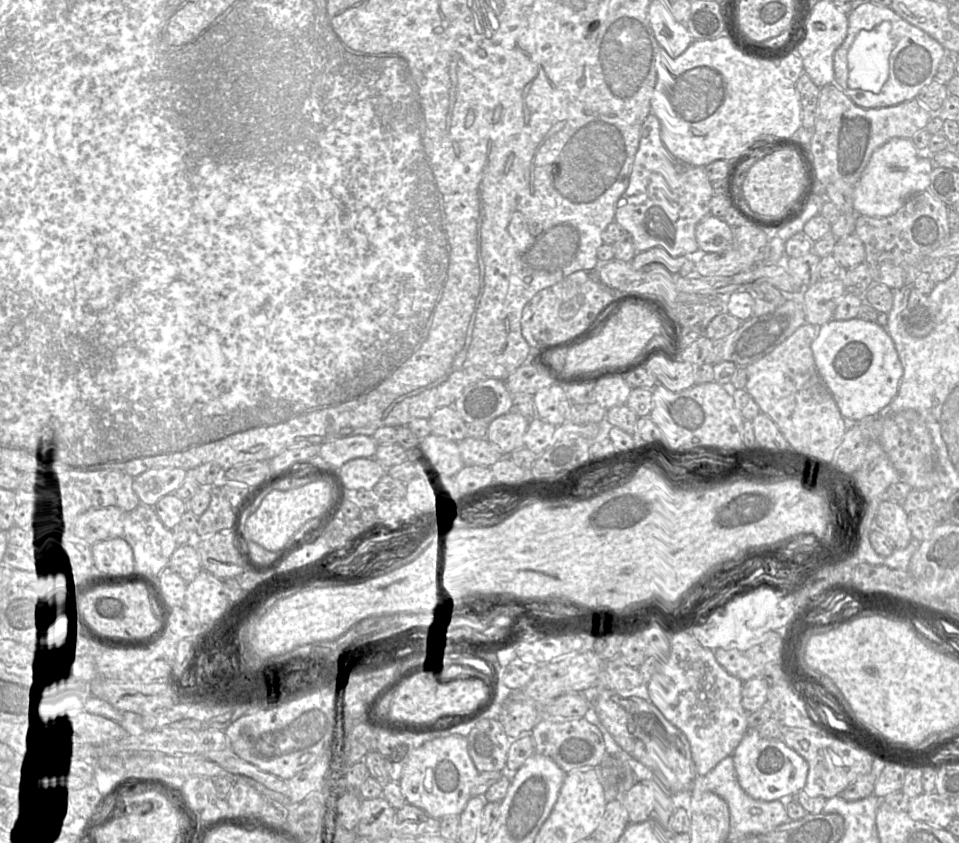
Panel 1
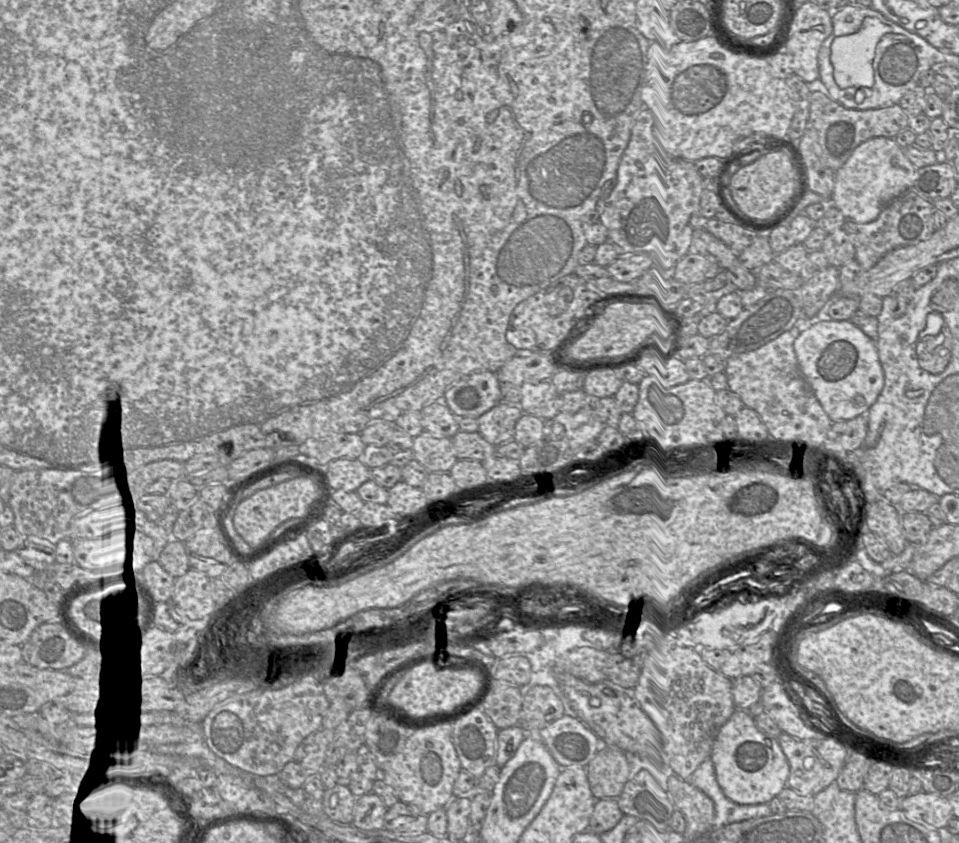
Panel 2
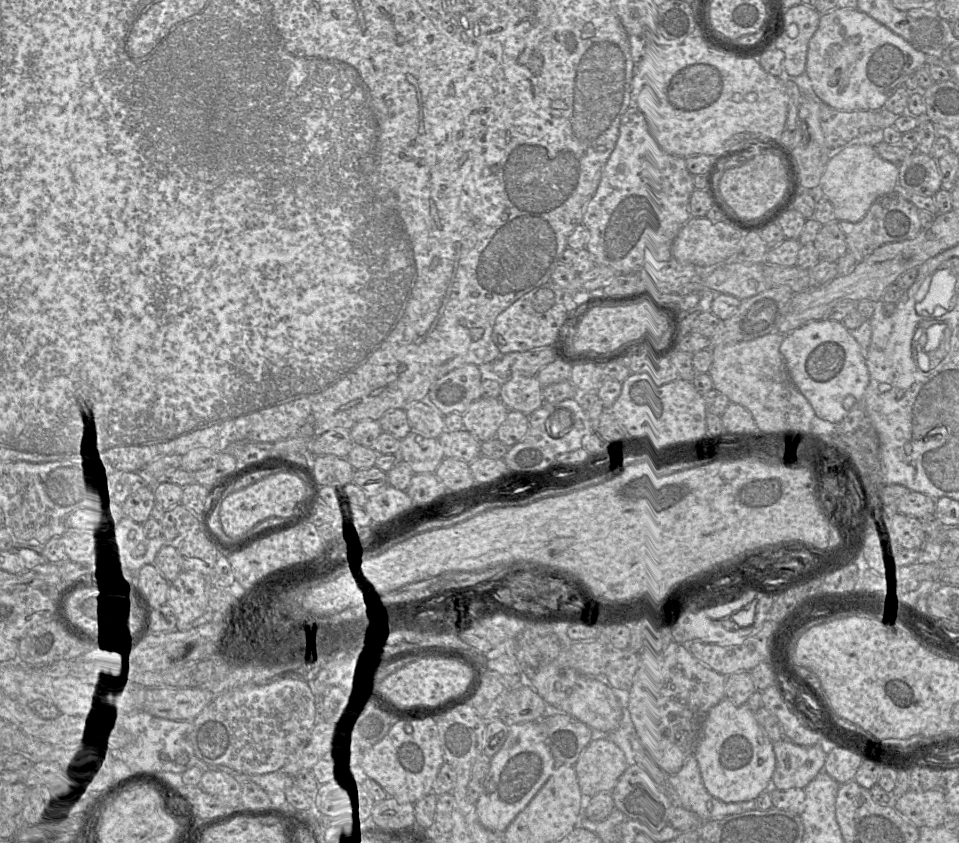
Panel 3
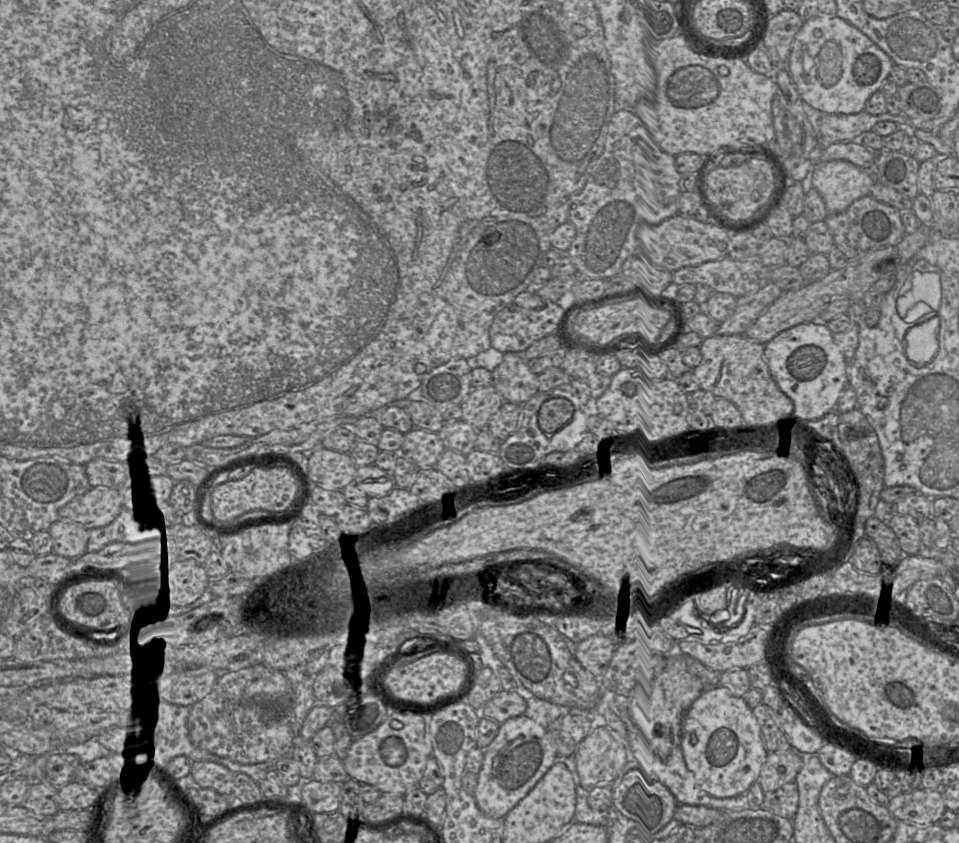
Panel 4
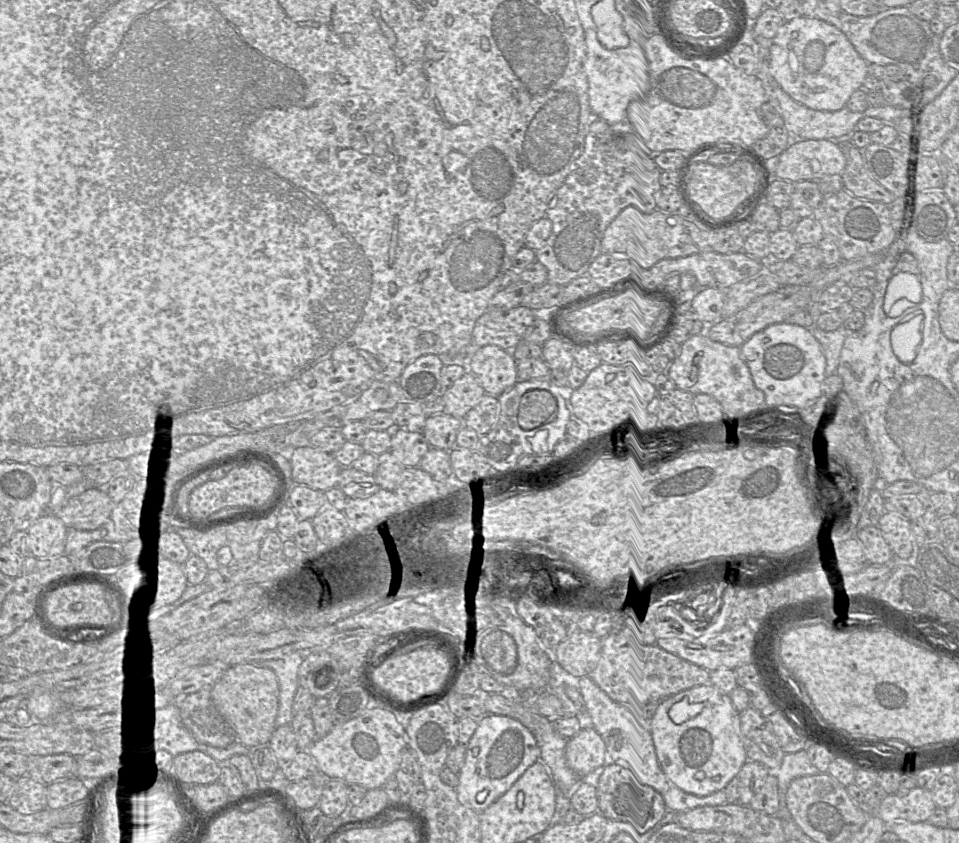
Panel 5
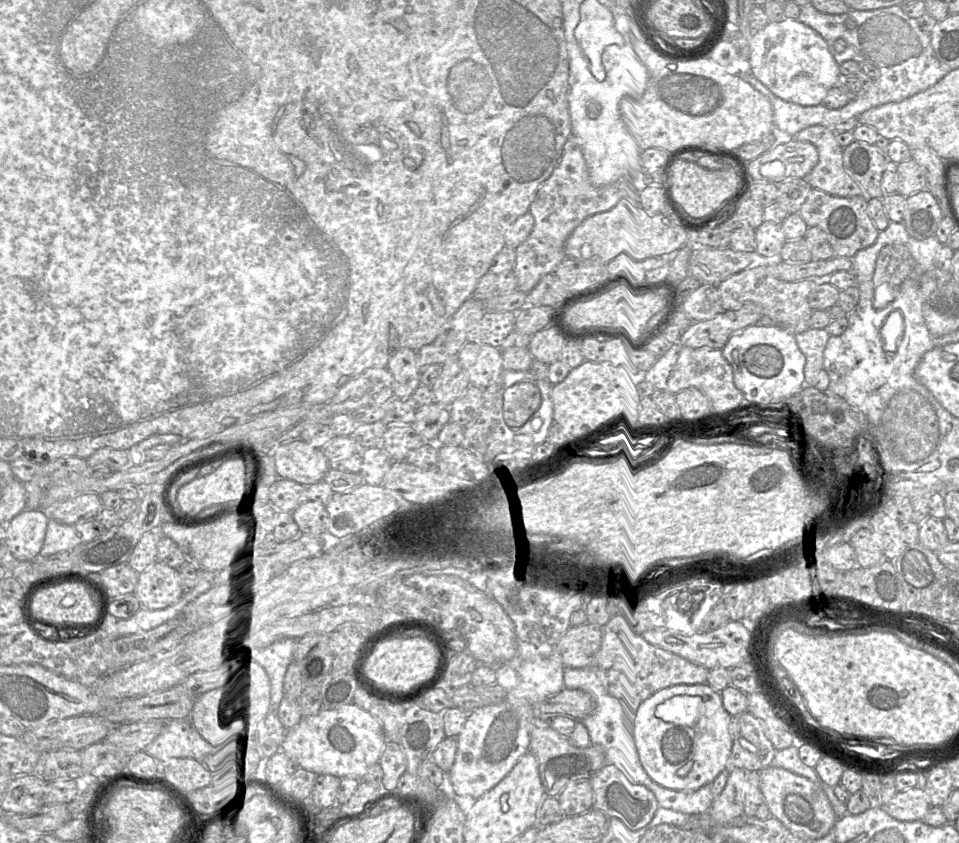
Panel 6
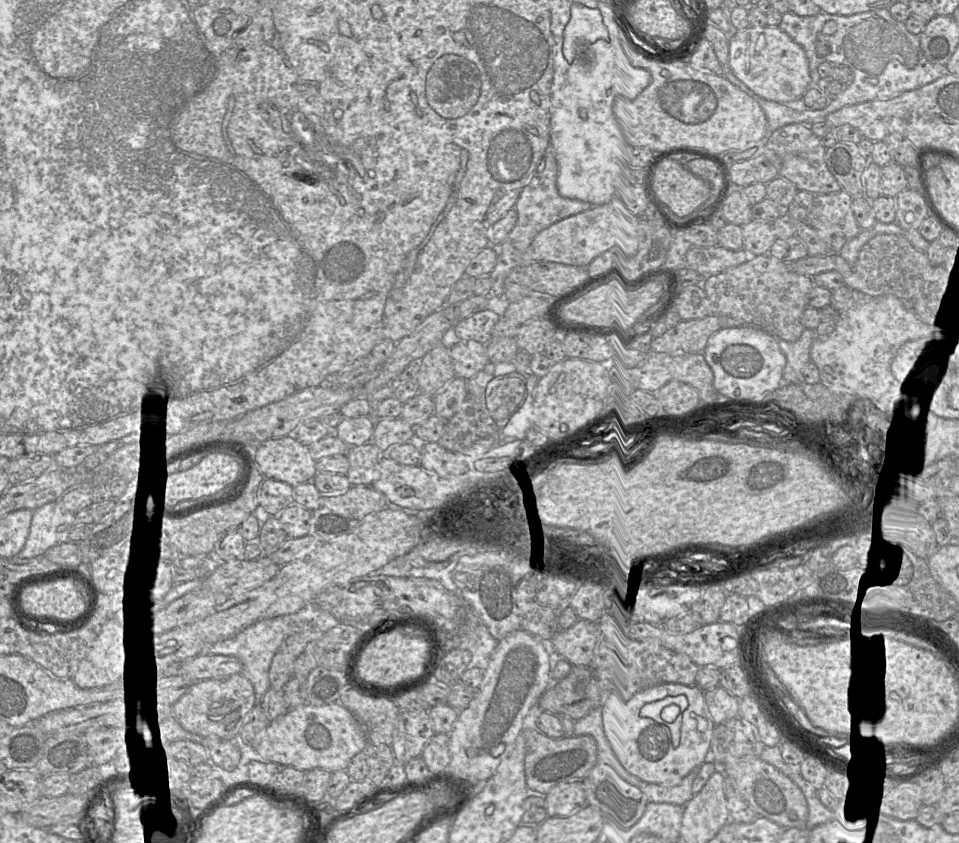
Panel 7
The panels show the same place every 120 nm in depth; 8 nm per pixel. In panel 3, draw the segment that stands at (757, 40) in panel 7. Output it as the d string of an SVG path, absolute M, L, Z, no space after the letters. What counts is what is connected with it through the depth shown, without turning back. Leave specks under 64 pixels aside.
M836 8L820 16L818 28L808 44L805 75L811 81L815 96L832 108L841 111L878 110L916 69L935 65L931 58L860 10Z

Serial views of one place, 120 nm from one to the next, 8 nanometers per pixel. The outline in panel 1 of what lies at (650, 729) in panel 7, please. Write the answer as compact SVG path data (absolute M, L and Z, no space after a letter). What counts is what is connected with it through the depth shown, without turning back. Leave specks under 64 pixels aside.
M748 728L731 757L739 785L753 799L761 801L775 801L783 797L795 799L795 795L803 790L806 784L807 761L789 748L782 739L762 738L757 729Z

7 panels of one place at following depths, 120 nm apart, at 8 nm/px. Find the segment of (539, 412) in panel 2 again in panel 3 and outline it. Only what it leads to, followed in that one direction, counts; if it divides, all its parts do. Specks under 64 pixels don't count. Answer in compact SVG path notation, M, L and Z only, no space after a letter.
M513 376L503 383L500 398L509 410L529 415L543 405L543 387L537 376Z

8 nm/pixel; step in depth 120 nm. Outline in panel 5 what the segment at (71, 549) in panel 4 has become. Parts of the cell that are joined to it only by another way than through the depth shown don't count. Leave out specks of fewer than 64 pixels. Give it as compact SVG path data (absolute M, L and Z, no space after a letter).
M43 514L26 532L30 556L50 558L64 554L67 527L56 515Z

